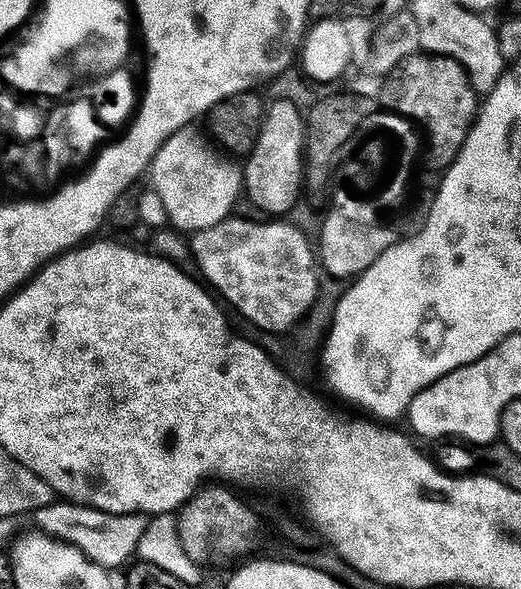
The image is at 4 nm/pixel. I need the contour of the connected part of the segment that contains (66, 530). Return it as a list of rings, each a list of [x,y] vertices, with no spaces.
[[[56,502],[39,508],[33,513],[33,520],[38,531],[71,544],[84,552],[90,560],[108,570],[116,570],[115,568],[121,567],[130,556],[134,557],[138,553],[141,536],[145,534],[149,523],[148,517],[141,512],[109,514],[84,504],[70,502]]]

